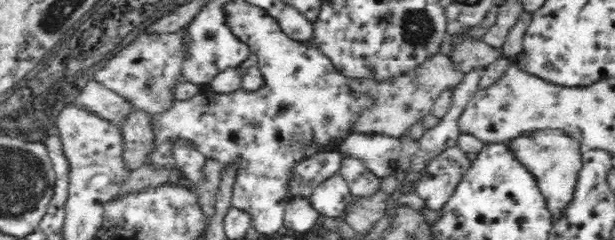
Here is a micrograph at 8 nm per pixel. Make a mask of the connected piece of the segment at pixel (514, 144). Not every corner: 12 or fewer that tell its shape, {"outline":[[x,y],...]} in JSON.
{"outline":[[536,127],[507,148],[535,178],[551,224],[574,200],[583,142]]}

